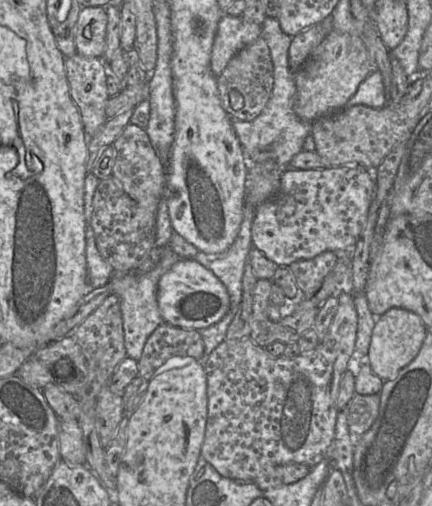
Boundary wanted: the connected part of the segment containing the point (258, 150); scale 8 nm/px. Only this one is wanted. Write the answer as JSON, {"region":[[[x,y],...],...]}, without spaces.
{"region":[[[266,17],[261,25],[261,37],[267,43],[273,64],[273,88],[262,112],[252,121],[232,120],[232,127],[242,146],[244,157],[251,165],[263,162],[276,163],[278,167],[291,168],[291,159],[303,150],[305,138],[311,132],[312,123],[297,117],[294,112],[296,86],[289,68],[288,51],[292,37],[284,33],[277,18]]]}

